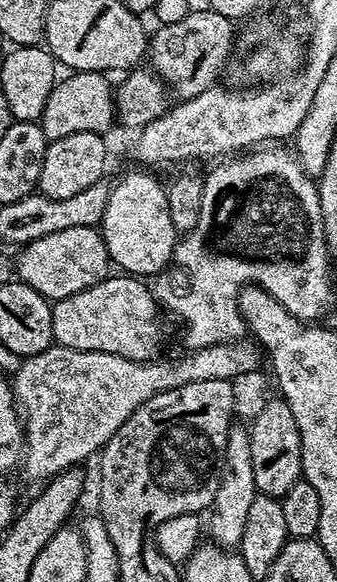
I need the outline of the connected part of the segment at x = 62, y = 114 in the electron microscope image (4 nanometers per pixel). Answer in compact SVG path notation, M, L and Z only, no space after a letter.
M105 73L68 74L69 78L58 80L51 95L47 99L47 107L43 107L40 127L46 142L58 141L67 135L76 133L108 134L108 129L115 125L114 86L109 86Z

